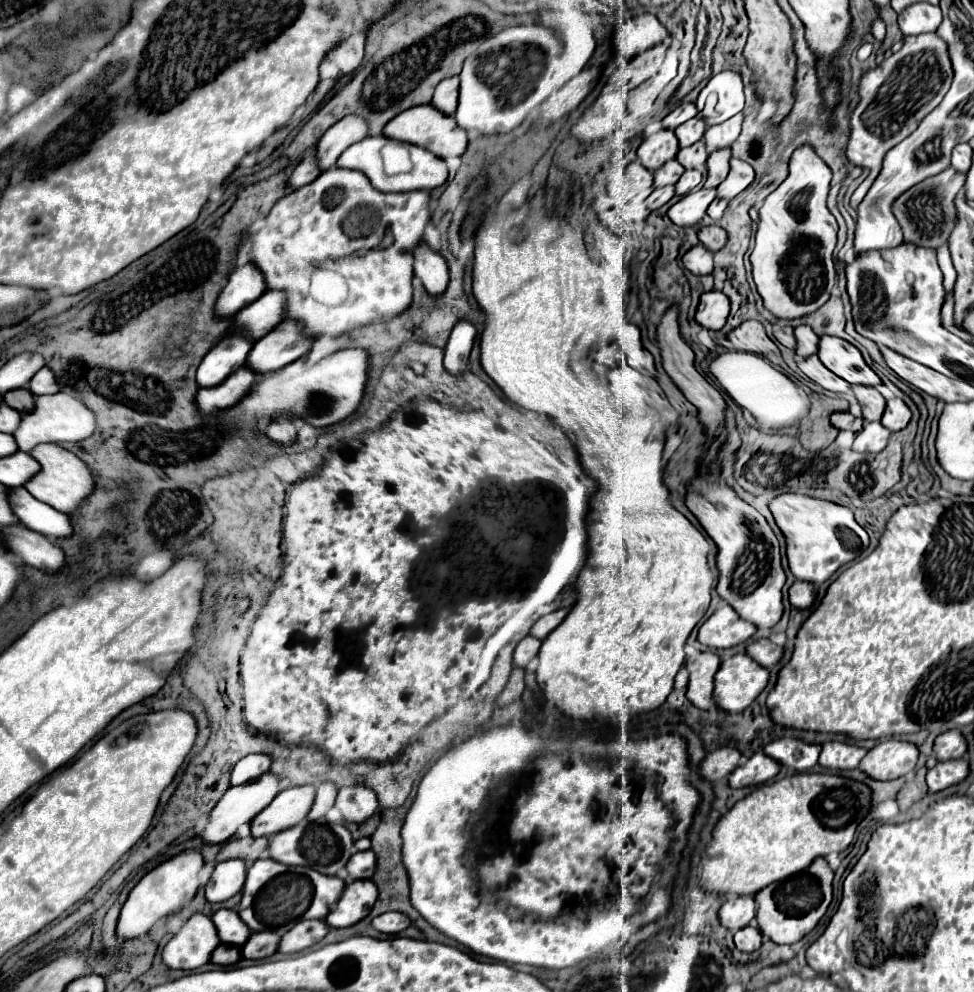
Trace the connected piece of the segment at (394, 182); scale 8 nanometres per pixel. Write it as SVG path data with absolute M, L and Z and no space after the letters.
M366 136L364 140L352 144L340 154L340 160L336 162L340 168L360 170L368 176L372 186L380 192L406 192L406 190L432 190L436 186L442 186L448 178L446 162L438 156L432 156L432 152L414 146L404 144L400 140L392 140L386 136Z

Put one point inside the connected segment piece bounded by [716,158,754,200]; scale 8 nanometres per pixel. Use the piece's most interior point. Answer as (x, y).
(741, 175)

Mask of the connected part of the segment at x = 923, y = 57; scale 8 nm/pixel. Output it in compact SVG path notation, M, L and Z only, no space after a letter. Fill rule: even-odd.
M934 34L904 38L902 50L894 52L882 64L862 74L858 86L860 102L852 112L852 136L846 146L846 158L860 168L868 168L870 174L854 190L850 198L852 208L860 204L860 200L866 196L868 188L876 180L882 168L884 154L918 128L922 118L942 102L950 84L952 60L948 56L948 44L944 44L944 40Z

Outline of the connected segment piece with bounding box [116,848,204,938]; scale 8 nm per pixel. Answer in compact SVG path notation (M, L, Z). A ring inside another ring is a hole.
M184 850L180 852L178 856L172 856L170 860L162 862L160 866L156 866L154 870L150 870L130 892L122 912L120 912L120 918L118 918L118 928L116 932L124 938L136 938L136 936L142 936L146 934L156 920L160 920L162 916L168 916L172 914L176 908L182 908L186 906L196 890L200 888L200 878L198 878L198 872L200 868L204 866L204 858L200 854L200 850Z

